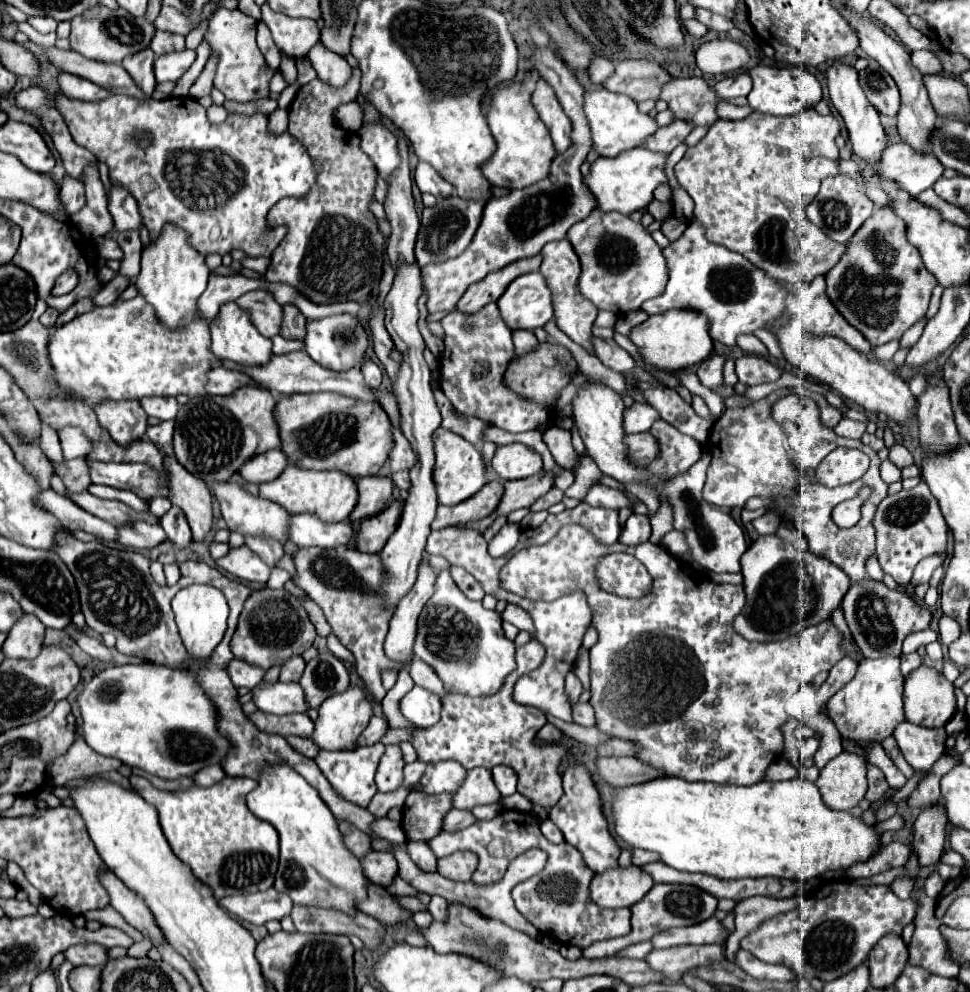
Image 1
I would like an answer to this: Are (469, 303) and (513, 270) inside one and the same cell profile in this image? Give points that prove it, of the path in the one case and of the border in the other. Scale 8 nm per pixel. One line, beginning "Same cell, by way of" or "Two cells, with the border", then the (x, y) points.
Same cell, by way of (471, 304), (476, 298)

